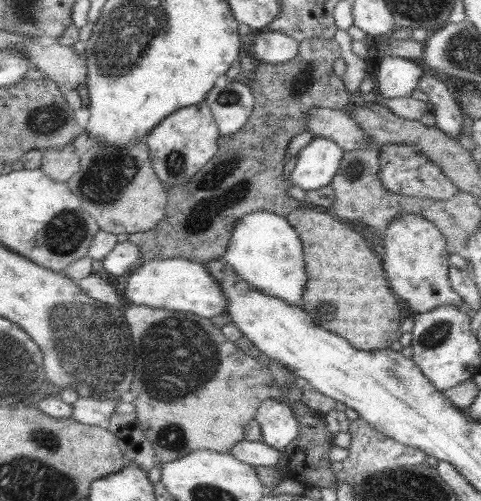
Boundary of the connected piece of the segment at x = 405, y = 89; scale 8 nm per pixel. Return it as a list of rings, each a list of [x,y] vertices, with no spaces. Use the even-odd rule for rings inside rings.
[[[400,56],[377,58],[374,71],[379,85],[379,100],[410,97],[420,84],[420,76],[426,74],[419,60]]]

